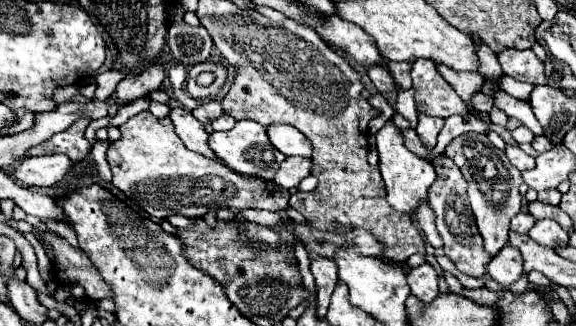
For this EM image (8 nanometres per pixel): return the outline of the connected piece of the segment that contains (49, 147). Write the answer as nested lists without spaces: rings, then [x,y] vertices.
[[[79,119],[79,123],[73,123],[73,127],[69,127],[69,131],[57,133],[53,135],[49,141],[31,147],[29,155],[53,155],[53,153],[65,153],[73,163],[85,163],[89,151],[91,151],[91,143],[83,137],[85,127],[89,125],[89,119]]]

